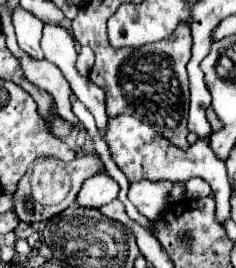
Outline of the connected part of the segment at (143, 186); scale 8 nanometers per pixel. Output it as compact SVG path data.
M136 181L128 189L128 199L142 215L146 215L150 221L156 221L168 207L166 193L172 189L172 185L172 181Z

